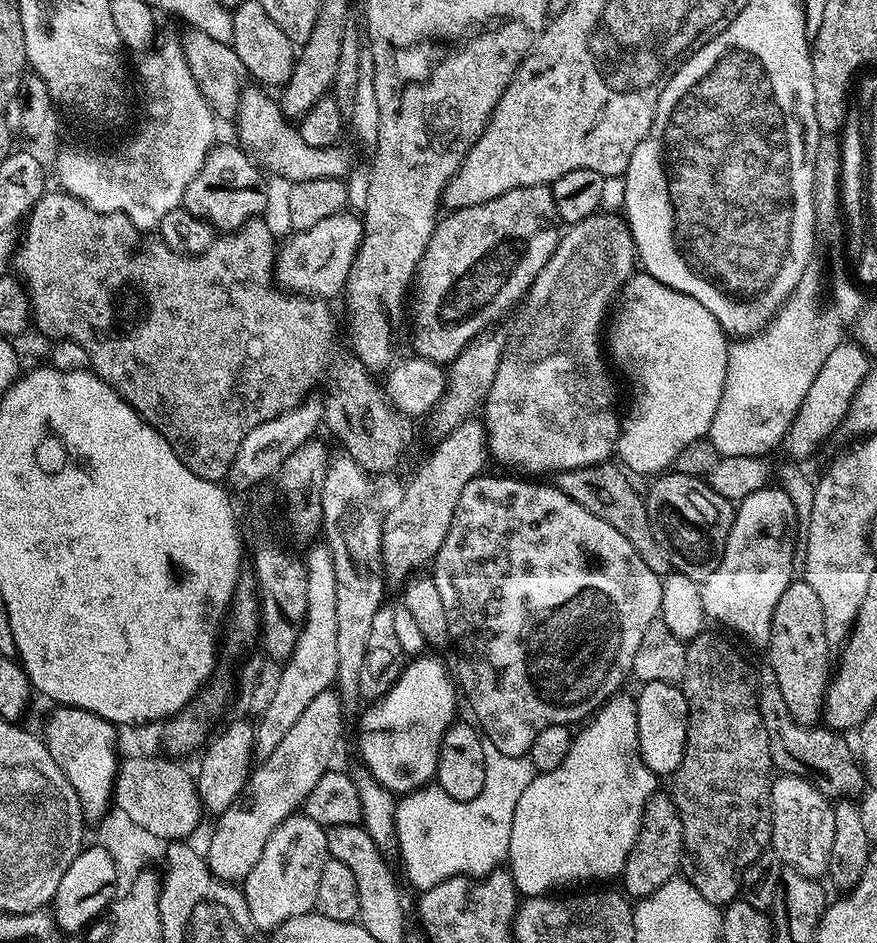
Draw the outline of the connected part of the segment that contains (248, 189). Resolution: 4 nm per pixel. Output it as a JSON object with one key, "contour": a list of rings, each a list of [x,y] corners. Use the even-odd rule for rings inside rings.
{"contour":[[[217,142],[212,145],[206,162],[202,162],[202,170],[198,170],[194,182],[186,186],[182,205],[187,212],[207,220],[213,229],[224,234],[235,232],[248,220],[263,217],[268,208],[268,192],[264,189],[257,161],[243,147],[233,144]]]}

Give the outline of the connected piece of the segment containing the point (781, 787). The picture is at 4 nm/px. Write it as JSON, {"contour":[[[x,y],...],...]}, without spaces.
{"contour":[[[777,775],[772,781],[772,842],[771,851],[780,857],[787,867],[813,878],[820,878],[830,866],[830,850],[834,846],[834,814],[829,797],[822,795],[809,780],[801,776]]]}

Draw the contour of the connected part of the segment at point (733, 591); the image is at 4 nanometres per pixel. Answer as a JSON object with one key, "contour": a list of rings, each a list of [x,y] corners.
{"contour":[[[765,486],[739,501],[732,518],[732,529],[726,542],[726,550],[718,570],[710,574],[702,584],[702,606],[704,615],[709,621],[717,620],[736,632],[741,632],[748,640],[767,642],[772,636],[772,615],[778,606],[778,598],[786,594],[792,585],[792,555],[797,555],[798,544],[792,541],[792,528],[796,524],[796,507],[790,502],[790,494],[786,494],[779,486]]]}

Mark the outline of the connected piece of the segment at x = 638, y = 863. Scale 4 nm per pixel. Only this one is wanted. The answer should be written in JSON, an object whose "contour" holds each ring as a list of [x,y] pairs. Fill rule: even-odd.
{"contour":[[[657,791],[642,814],[640,833],[636,835],[634,846],[624,863],[623,891],[632,898],[643,898],[654,894],[658,886],[673,879],[681,871],[683,855],[682,822],[678,818],[678,810],[667,791]]]}

